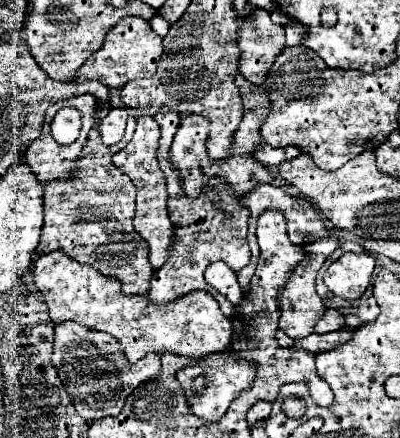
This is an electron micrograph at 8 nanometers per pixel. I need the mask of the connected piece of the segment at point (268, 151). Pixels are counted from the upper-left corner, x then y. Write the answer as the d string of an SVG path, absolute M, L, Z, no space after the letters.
M261 143L259 145L259 149L255 151L255 159L259 159L263 165L281 165L281 163L285 163L285 161L291 161L291 159L295 159L295 157L299 157L301 153L299 153L299 149L295 149L295 147L285 147L285 149L275 149L275 147L271 147L271 145L267 145L267 143Z

